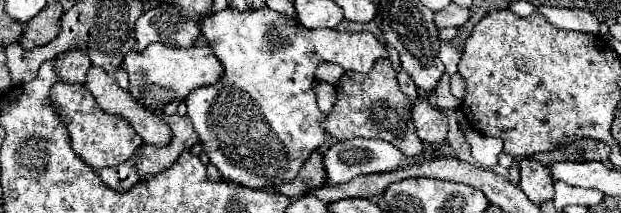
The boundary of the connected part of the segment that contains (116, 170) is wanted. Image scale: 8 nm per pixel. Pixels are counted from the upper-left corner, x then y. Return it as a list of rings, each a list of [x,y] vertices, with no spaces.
[[[132,158],[116,167],[100,169],[99,173],[106,185],[119,192],[125,192],[132,184],[138,182],[138,174],[134,170]]]

